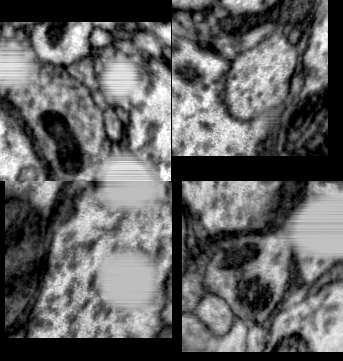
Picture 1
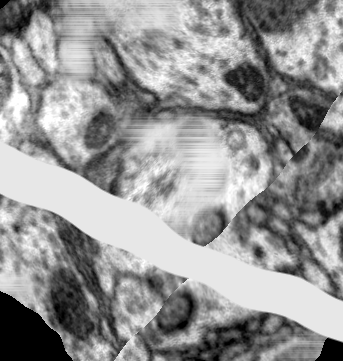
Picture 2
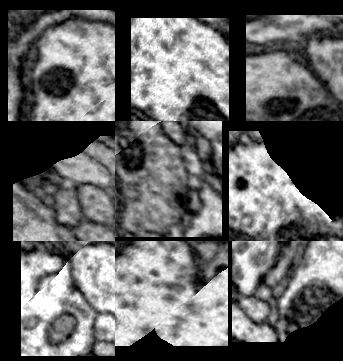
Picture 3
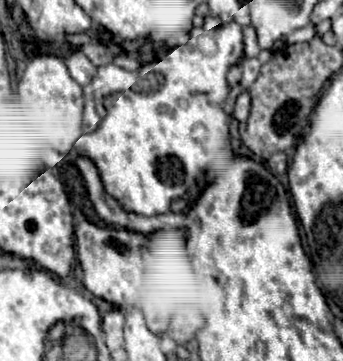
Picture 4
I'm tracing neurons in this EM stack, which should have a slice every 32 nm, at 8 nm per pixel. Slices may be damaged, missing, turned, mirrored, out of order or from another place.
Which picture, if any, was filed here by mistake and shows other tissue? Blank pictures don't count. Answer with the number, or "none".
none

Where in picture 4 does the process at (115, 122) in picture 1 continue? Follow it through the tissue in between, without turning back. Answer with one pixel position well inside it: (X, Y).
(242, 108)

